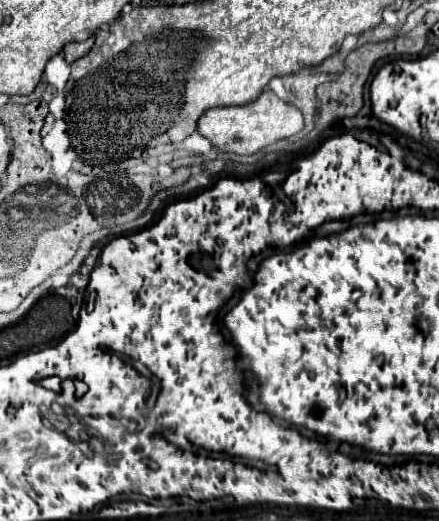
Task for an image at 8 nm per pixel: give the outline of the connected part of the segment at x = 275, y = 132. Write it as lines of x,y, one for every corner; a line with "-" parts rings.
264,88
264,92
252,104
230,106
230,108
210,108
198,120
198,132
206,136
212,142
212,146
216,146
222,152
234,152
234,154
246,154
246,156
256,154
258,150
278,140
294,136
302,128
304,128
302,112
290,106
288,102
276,98
270,88

